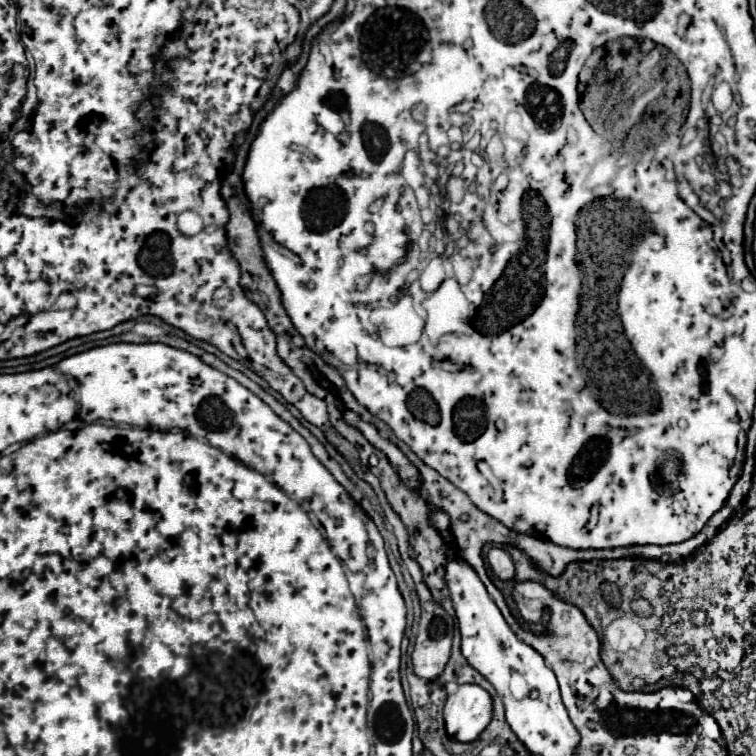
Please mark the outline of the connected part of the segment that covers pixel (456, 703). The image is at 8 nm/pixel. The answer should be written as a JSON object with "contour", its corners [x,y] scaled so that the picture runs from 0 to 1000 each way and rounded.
{"contour":[[[612,905],[602,918],[594,918],[586,947],[594,974],[607,981],[626,981],[652,950],[649,921],[634,905]]]}

